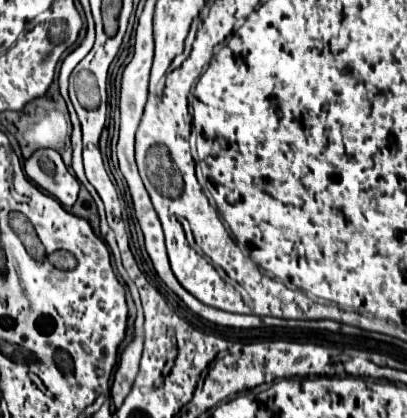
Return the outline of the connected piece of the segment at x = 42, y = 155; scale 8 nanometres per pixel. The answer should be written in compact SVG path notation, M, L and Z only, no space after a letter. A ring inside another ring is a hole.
M39 148L25 160L27 176L45 192L55 196L65 208L71 208L79 194L79 182L69 174L61 154L53 148Z

